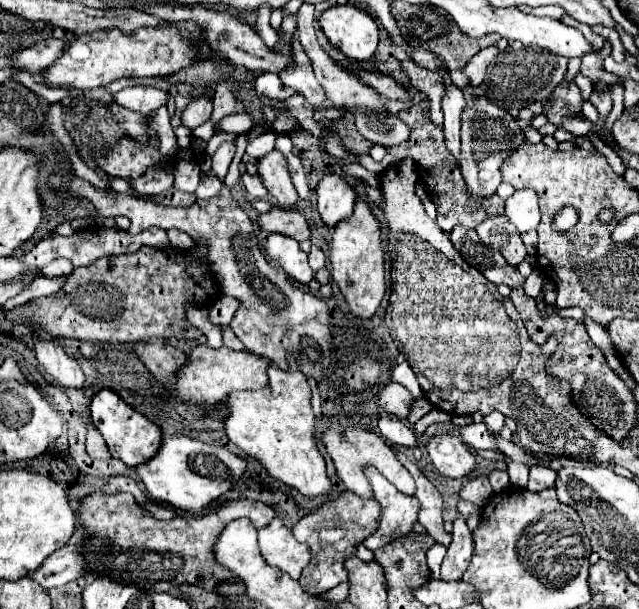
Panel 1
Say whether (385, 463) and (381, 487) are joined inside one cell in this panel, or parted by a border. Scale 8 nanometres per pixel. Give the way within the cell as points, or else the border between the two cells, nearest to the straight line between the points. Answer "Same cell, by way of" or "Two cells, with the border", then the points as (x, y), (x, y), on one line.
Two cells, with the border (374, 499), (373, 489), (369, 488), (368, 478), (365, 473), (368, 467), (375, 467), (389, 482), (393, 483), (393, 486), (400, 493), (408, 496)

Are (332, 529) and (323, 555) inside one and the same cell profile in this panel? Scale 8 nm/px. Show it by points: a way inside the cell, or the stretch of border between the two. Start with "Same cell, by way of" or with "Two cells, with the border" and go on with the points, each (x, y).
Same cell, by way of (323, 542)

